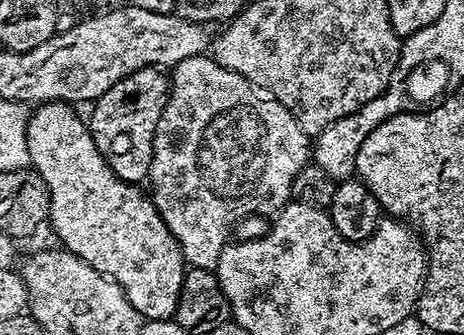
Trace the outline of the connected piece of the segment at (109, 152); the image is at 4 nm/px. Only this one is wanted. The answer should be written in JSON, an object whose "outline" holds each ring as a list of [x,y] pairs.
{"outline":[[[149,66],[140,68],[136,72],[132,72],[132,76],[112,84],[112,88],[108,88],[108,92],[104,92],[104,96],[100,96],[97,102],[93,103],[91,110],[94,111],[91,112],[90,118],[88,114],[90,135],[96,140],[96,148],[100,148],[100,152],[112,168],[112,172],[116,172],[116,176],[120,176],[124,181],[142,184],[149,179],[156,128],[160,124],[160,116],[164,112],[169,95],[170,74],[165,69]]]}

